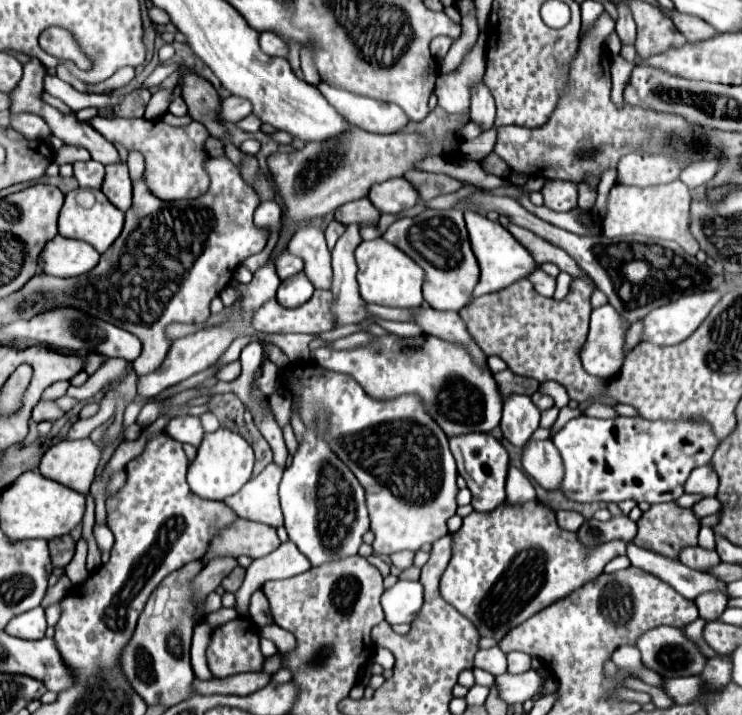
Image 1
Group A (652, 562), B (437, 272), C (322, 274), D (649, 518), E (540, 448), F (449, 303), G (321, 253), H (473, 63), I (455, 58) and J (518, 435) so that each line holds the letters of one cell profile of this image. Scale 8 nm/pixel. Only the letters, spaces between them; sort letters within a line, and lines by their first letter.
A
B F
C G
D
E
H
I
J

